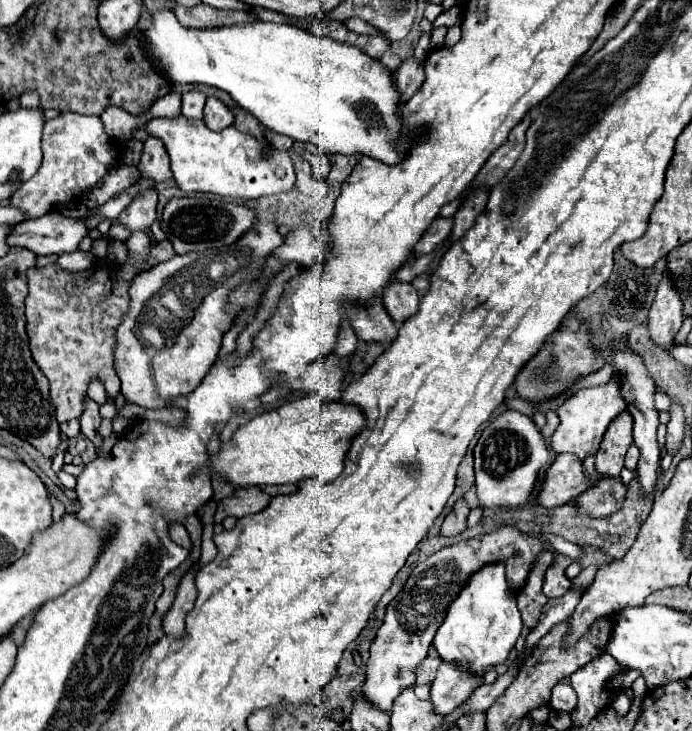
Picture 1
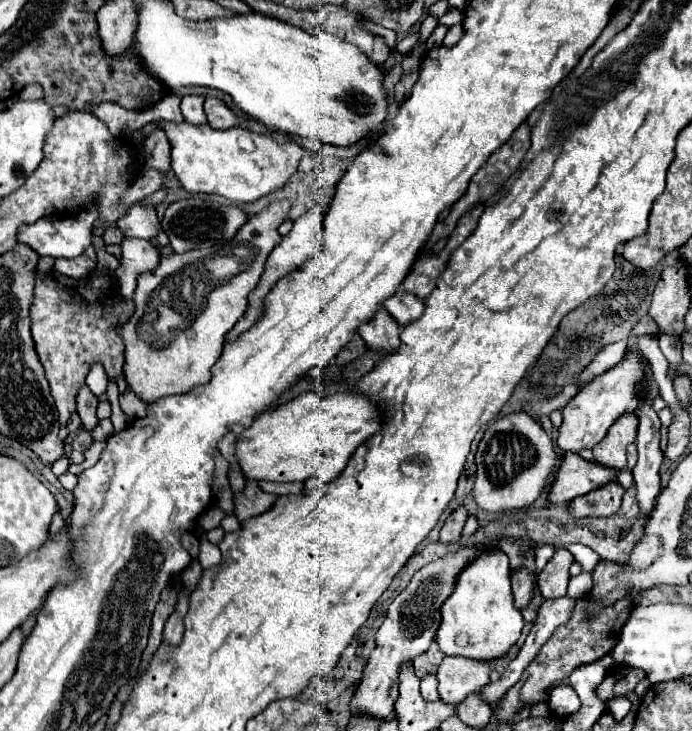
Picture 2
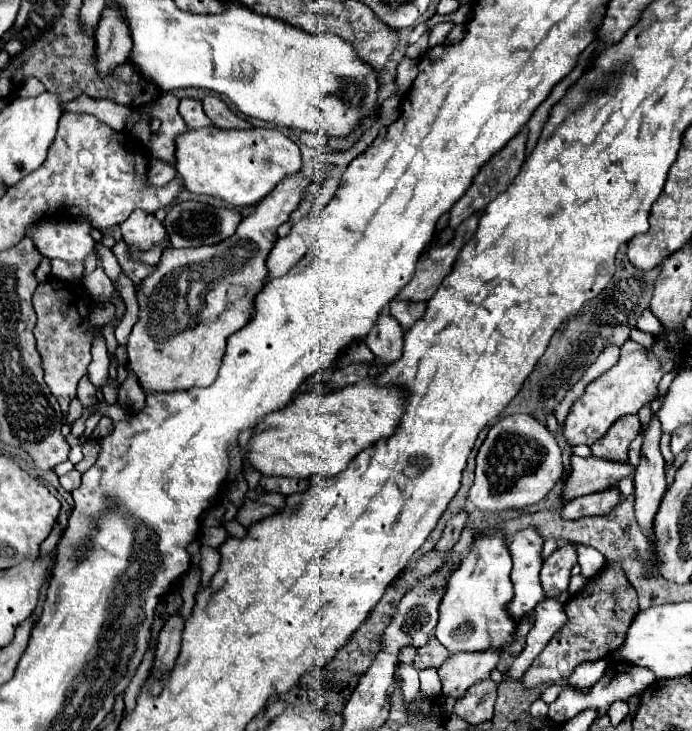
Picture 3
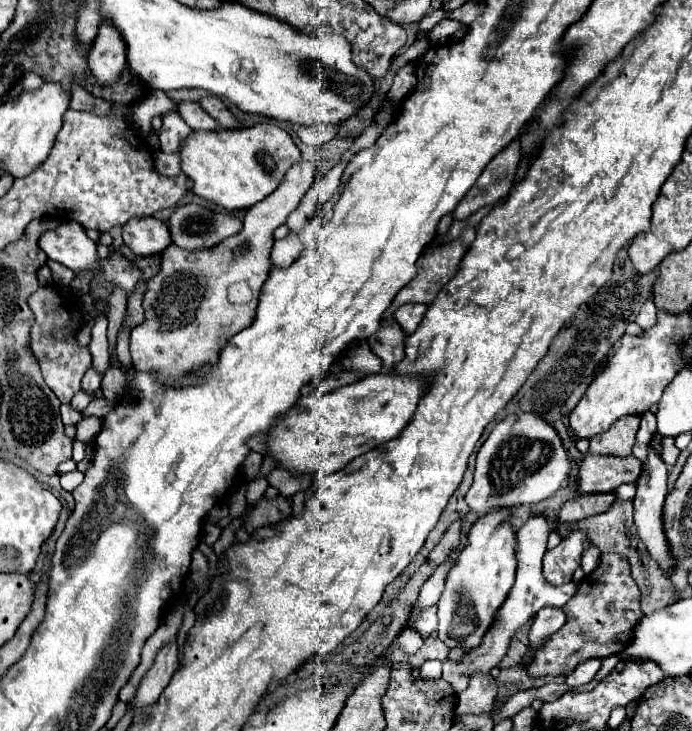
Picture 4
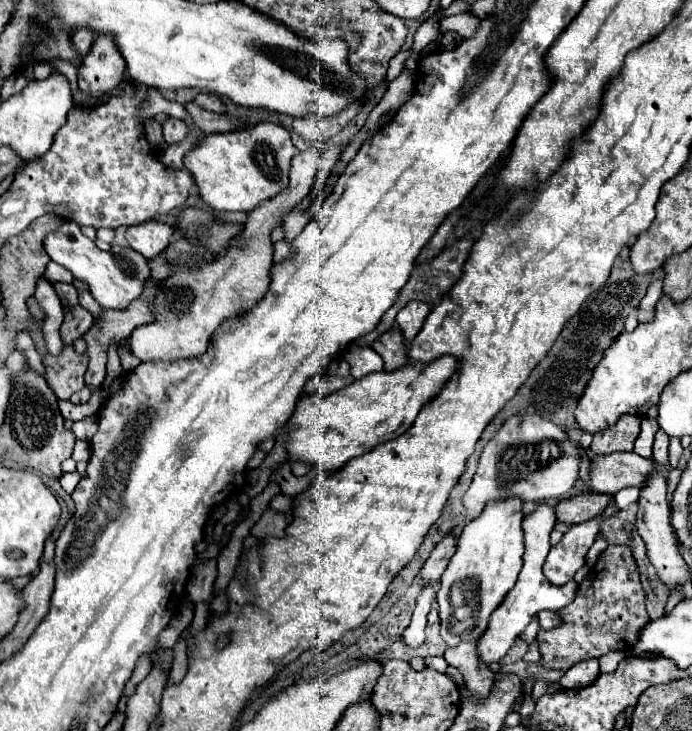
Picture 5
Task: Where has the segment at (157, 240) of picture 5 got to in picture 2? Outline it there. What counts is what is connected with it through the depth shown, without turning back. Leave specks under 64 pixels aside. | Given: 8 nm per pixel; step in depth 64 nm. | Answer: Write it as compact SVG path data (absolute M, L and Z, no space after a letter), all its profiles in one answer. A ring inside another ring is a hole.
M136 204L136 208L132 208L132 212L124 216L124 220L118 220L116 226L124 232L126 238L142 238L154 242L156 236L160 234L160 222L156 218L156 210L140 208L140 204Z

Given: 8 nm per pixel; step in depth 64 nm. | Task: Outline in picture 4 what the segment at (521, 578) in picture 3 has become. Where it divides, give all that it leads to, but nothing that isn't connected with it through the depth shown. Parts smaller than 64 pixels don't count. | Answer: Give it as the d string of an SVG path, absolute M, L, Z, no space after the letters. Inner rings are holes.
M534 514L520 530L518 530L518 572L516 572L516 582L506 598L506 602L500 606L500 610L496 612L496 620L492 624L492 628L486 632L482 644L478 648L474 648L470 652L470 656L464 658L464 662L454 664L450 660L446 660L442 664L442 678L452 684L454 692L460 694L466 686L468 686L468 676L472 672L490 672L490 668L498 666L500 660L504 658L504 654L510 648L510 640L516 634L516 630L526 624L530 618L534 618L534 614L544 608L544 606L552 606L552 608L562 608L577 591L578 585L574 581L570 581L561 586L552 586L544 580L542 576L542 558L548 550L546 542L548 542L548 534L550 534L550 524L548 518L544 514Z

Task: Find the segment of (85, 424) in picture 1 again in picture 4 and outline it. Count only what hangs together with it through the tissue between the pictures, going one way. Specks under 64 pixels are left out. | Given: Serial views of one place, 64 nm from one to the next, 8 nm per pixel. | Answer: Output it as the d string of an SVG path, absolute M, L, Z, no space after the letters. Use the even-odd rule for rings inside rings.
M90 366L88 368L88 372L84 374L84 378L82 378L82 390L86 390L88 394L96 394L96 390L100 388L100 382L102 382L102 374L94 368L94 366Z

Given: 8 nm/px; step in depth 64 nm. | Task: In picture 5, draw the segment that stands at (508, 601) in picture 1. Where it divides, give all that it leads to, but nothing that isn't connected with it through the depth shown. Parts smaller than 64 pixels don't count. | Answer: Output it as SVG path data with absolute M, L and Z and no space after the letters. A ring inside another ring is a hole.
M512 496L504 500L490 500L484 512L464 526L456 554L452 556L448 568L442 576L442 586L438 590L440 608L440 636L448 646L456 646L462 640L476 640L486 630L490 614L504 600L506 592L516 584L522 570L524 556L524 532L522 532L522 498ZM452 590L466 590L458 604L454 604Z

